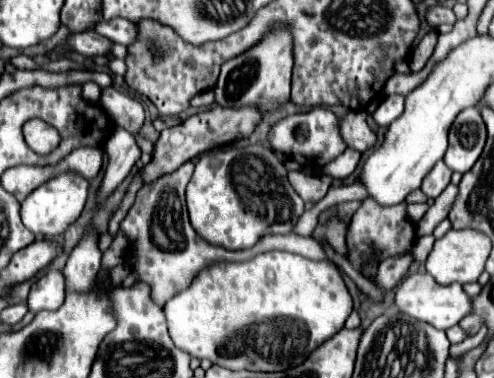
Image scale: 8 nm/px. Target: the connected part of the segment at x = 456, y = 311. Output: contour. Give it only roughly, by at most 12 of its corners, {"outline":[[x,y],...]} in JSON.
{"outline":[[418,272],[396,286],[400,312],[448,330],[472,312],[462,284]]}

